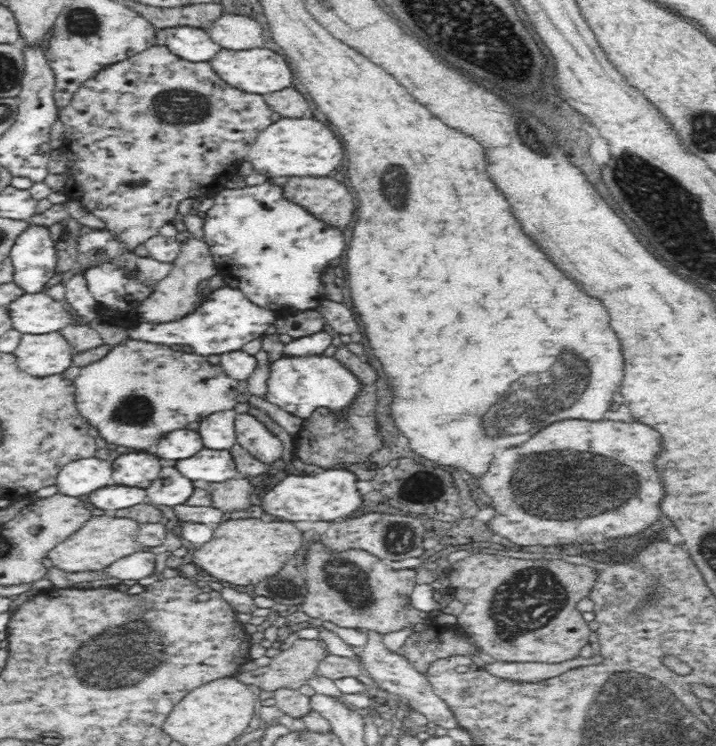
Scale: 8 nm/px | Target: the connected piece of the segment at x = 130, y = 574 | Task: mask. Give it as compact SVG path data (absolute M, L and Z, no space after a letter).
M149 551L138 552L110 564L108 568L100 571L100 579L106 577L120 578L120 580L139 580L153 573L155 567L154 554Z

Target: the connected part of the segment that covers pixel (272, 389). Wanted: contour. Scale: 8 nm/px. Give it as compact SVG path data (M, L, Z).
M323 354L283 355L270 365L266 385L268 402L278 406L280 410L300 419L307 419L317 410L326 409L336 422L344 422L350 410L357 404L360 392L365 388L360 386L356 374L350 372L342 362L333 356Z

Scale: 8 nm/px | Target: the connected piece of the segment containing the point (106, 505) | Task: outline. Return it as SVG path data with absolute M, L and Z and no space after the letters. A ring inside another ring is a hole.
M116 484L102 488L102 490L96 490L94 494L89 494L89 499L96 508L102 508L109 513L120 508L149 502L148 496L142 488L116 486Z

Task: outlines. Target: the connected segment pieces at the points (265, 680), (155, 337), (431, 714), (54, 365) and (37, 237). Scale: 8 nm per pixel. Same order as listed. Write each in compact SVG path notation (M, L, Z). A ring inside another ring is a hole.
M320 638L296 639L290 648L280 651L273 656L268 665L258 667L256 670L239 673L236 678L252 687L258 686L264 692L276 692L280 688L298 690L300 686L304 686L315 675L317 666L327 654L329 653L326 646Z
M226 285L211 291L206 299L199 301L194 311L182 318L172 322L138 322L133 327L127 327L127 330L131 339L168 346L189 346L194 354L207 358L210 354L221 355L241 350L246 342L261 338L273 323L274 312L252 304L239 288Z
M369 630L366 645L357 649L356 653L361 660L359 664L362 671L372 677L374 685L393 695L398 695L400 699L410 704L411 709L425 715L430 725L440 726L440 728L446 728L446 730L460 727L450 707L432 690L425 673L418 672L406 657L387 650L382 643L382 637L383 634L378 631Z
M59 333L22 334L14 356L18 358L18 366L32 376L50 376L62 374L74 354L68 341Z
M31 225L18 235L10 250L9 257L14 267L13 282L26 293L42 291L54 276L56 251L49 234L47 226Z

